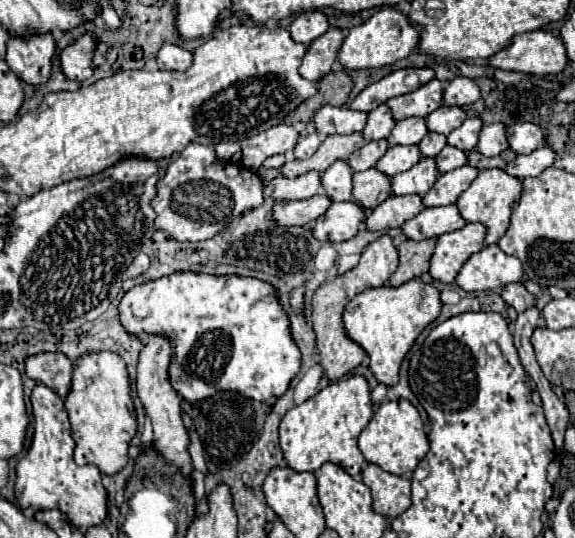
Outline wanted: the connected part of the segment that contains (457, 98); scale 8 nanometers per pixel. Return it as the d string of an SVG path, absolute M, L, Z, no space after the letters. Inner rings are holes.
M457 77L449 81L443 89L443 105L447 107L471 105L477 99L479 99L479 87L475 85L473 79L467 79L467 77Z

